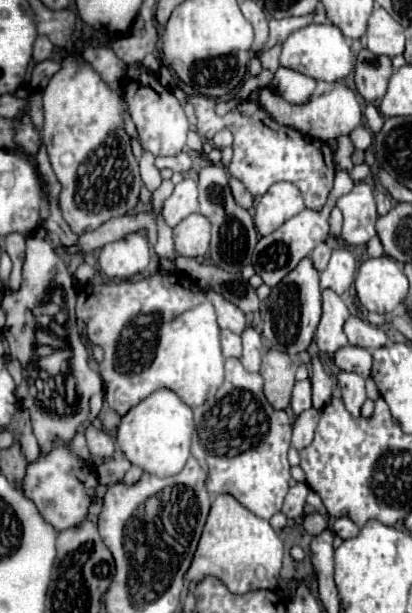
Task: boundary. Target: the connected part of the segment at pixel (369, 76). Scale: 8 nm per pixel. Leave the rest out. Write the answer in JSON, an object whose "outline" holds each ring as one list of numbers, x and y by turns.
{"outline":[[361,49,355,65,355,87,365,101,379,101,391,77,391,59,385,55,375,55,369,49]]}

